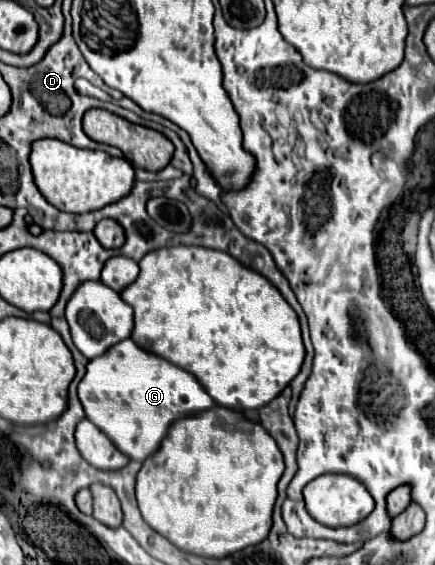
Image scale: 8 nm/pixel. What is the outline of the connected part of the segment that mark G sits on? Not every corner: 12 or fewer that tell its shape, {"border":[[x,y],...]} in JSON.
{"border":[[121,340],[79,400],[143,462],[171,422],[215,406],[191,372]]}

